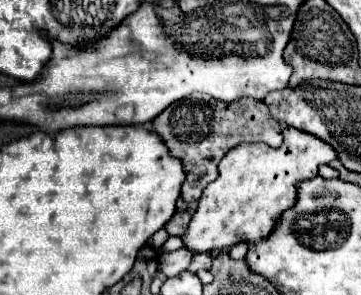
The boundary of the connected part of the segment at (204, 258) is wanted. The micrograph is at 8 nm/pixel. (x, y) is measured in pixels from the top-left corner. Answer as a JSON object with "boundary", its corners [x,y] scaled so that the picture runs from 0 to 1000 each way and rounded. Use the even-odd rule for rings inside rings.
{"boundary":[[[543,858],[526,905],[521,905],[521,919],[543,925],[554,912],[582,912],[582,898],[587,898],[587,864],[582,858]]]}

